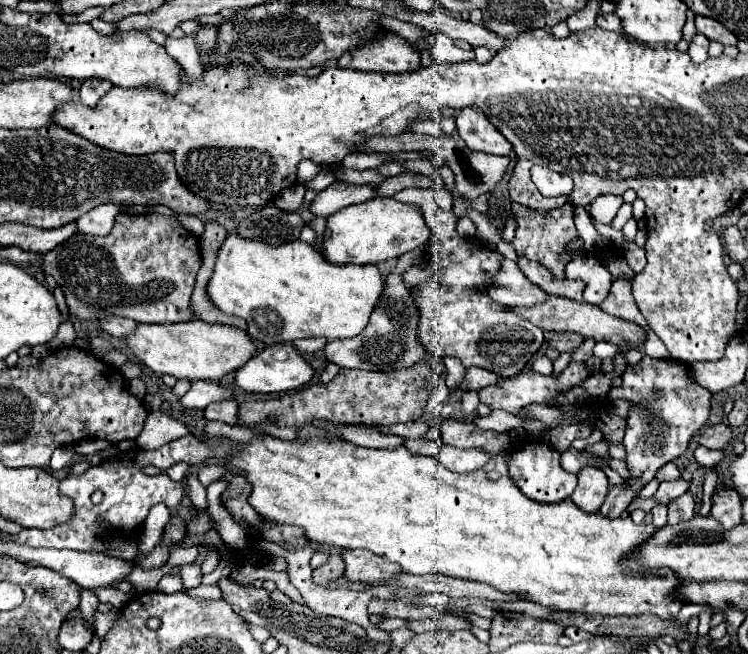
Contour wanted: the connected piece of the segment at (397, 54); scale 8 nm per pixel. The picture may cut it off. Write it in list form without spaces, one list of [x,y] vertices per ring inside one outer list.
[[[388,33],[384,39],[374,41],[374,45],[364,45],[362,49],[354,49],[354,53],[340,57],[338,67],[374,73],[412,73],[422,65],[420,53],[408,41]]]

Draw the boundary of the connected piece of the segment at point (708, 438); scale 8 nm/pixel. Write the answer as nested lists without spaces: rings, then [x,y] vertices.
[[[718,423],[700,435],[700,445],[708,447],[708,449],[726,449],[730,439],[732,439],[732,427]]]

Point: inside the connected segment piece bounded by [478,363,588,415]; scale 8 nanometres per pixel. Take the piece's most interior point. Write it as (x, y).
(513, 394)

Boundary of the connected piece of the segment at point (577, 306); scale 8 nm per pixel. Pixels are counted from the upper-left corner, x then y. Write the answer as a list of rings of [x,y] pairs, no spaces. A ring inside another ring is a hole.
[[[550,297],[544,305],[536,305],[536,309],[516,309],[516,313],[522,313],[524,319],[532,321],[540,329],[574,331],[574,333],[580,333],[584,337],[592,337],[596,341],[608,341],[608,343],[616,345],[620,351],[628,351],[628,349],[644,351],[644,343],[646,343],[646,335],[648,335],[646,329],[636,325],[636,323],[628,323],[628,321],[620,321],[616,317],[608,317],[608,313],[604,313],[598,305],[564,301],[562,297]]]

